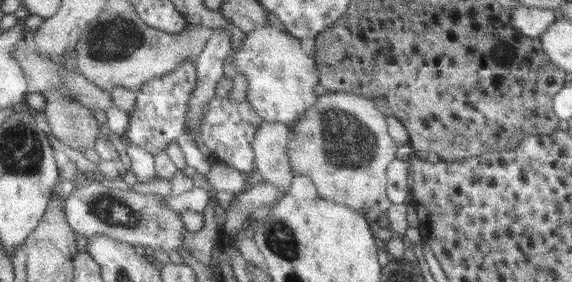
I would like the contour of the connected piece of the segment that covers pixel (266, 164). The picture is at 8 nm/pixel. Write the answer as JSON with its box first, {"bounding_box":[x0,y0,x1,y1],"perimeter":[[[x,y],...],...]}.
{"bounding_box":[255,122,291,194],"perimeter":[[[273,122],[266,129],[259,128],[255,140],[256,169],[260,181],[267,181],[287,194],[291,182],[291,165],[287,159],[287,143],[289,143],[289,127]]]}

